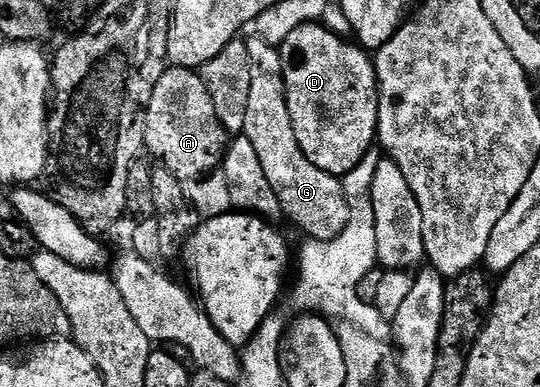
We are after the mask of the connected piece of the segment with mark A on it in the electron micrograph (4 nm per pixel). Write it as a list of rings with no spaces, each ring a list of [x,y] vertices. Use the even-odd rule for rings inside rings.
[[[167,67],[160,82],[152,90],[152,98],[146,107],[147,117],[166,116],[162,124],[162,136],[149,145],[148,152],[165,167],[171,169],[178,180],[209,174],[219,167],[228,147],[228,133],[216,114],[216,106],[204,86],[201,75],[193,68]]]

